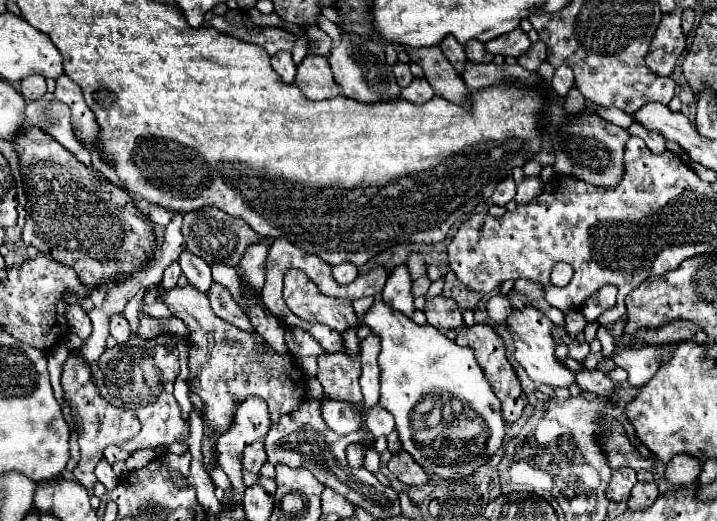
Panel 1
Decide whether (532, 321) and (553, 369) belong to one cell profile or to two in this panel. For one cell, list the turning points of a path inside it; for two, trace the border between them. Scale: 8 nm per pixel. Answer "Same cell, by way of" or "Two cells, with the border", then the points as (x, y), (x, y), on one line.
Same cell, by way of (549, 361)

